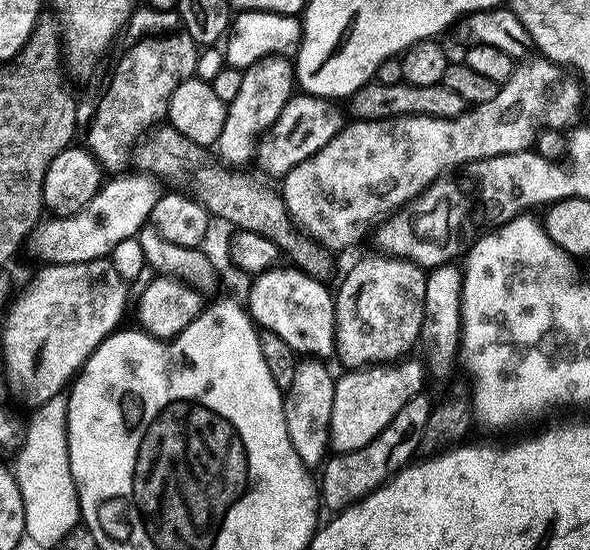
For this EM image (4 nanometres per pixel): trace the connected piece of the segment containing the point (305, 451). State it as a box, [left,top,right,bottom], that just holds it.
[283,361,336,469]

